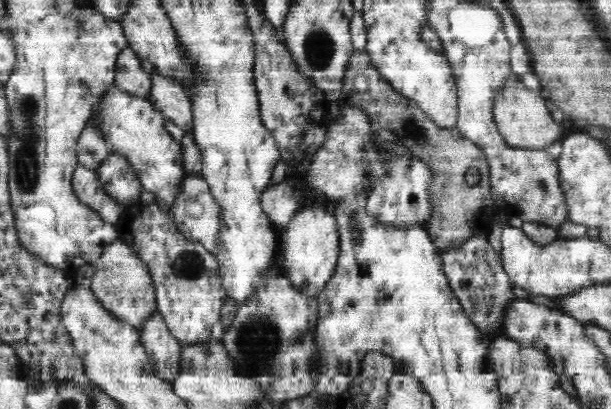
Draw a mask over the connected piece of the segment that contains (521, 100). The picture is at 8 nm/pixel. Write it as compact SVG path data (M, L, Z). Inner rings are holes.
M513 82L505 87L501 98L495 104L495 122L505 141L511 146L525 147L527 150L544 149L555 141L561 141L565 126L555 123L547 102L537 94L525 90L519 82Z

